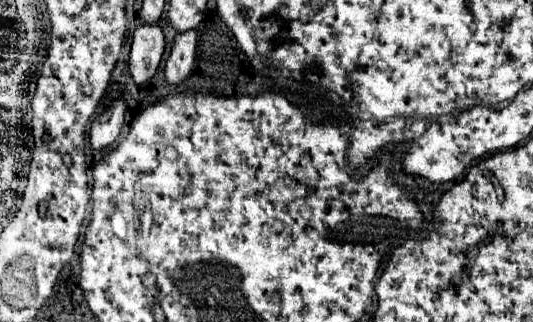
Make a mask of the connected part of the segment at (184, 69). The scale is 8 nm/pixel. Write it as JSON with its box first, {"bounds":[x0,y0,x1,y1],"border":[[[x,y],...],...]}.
{"bounds":[165,30,197,86],"border":[[[195,30],[175,36],[171,56],[169,56],[167,64],[165,64],[165,80],[167,80],[167,84],[177,86],[185,78],[191,76],[193,64],[195,64],[195,46],[197,46]]]}

